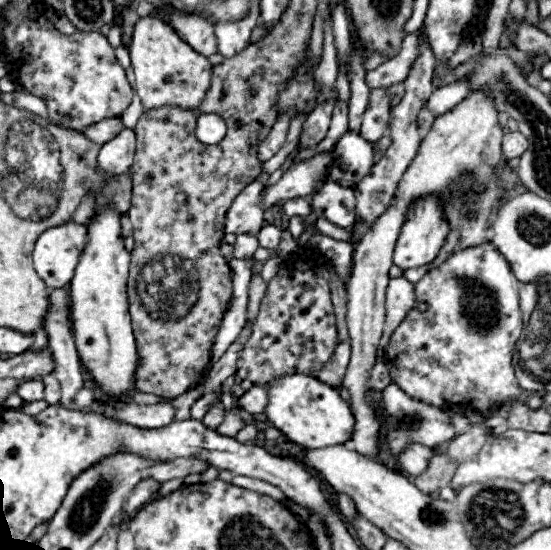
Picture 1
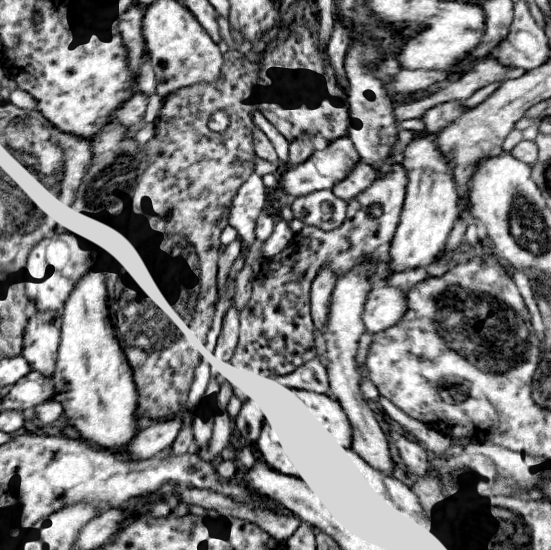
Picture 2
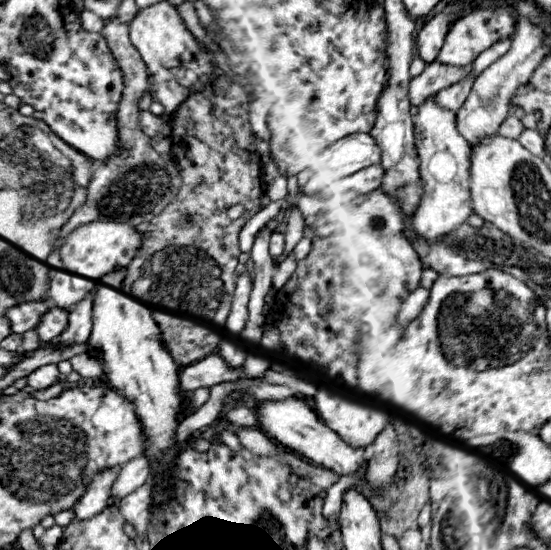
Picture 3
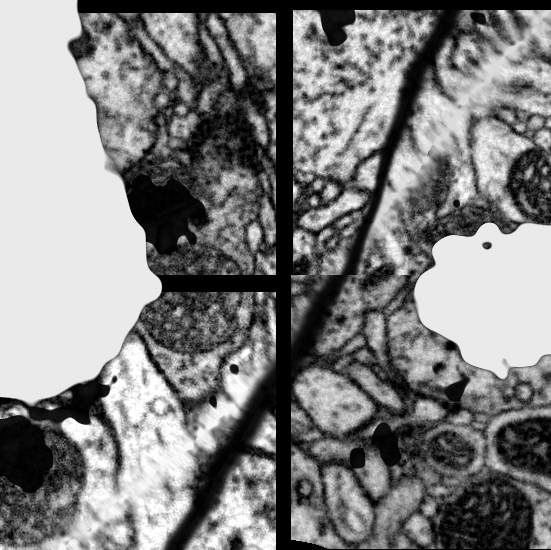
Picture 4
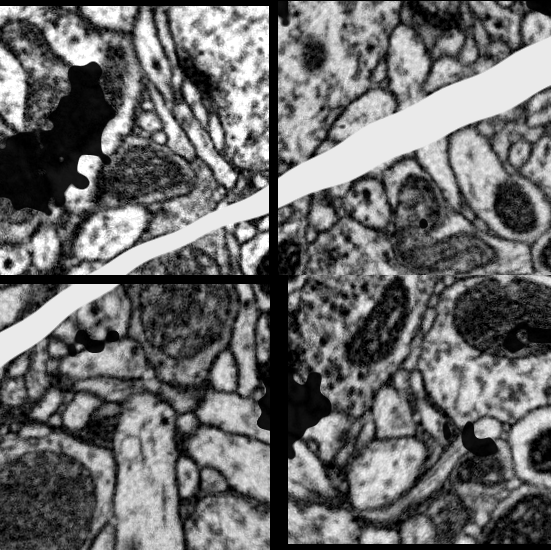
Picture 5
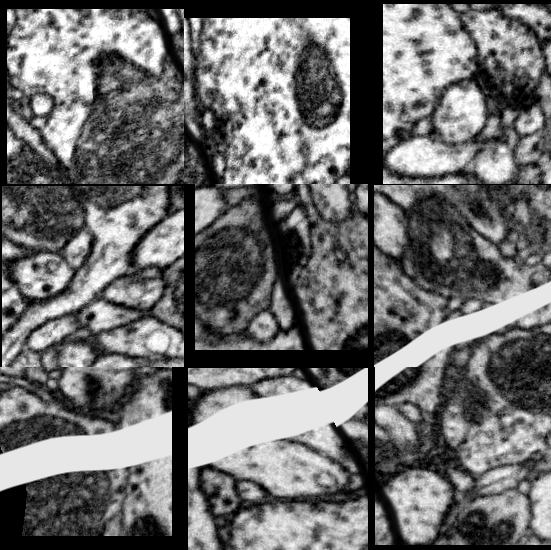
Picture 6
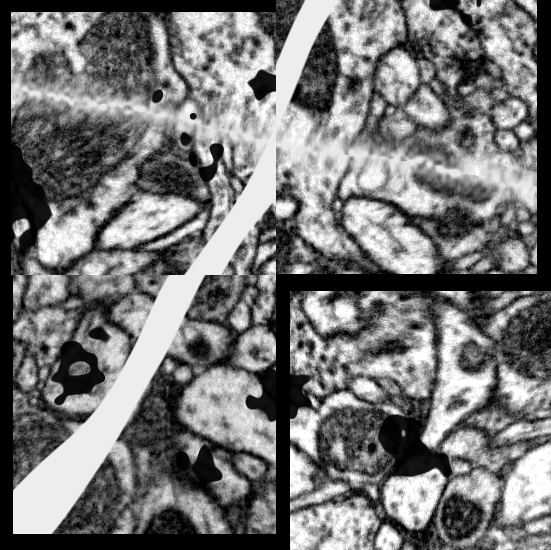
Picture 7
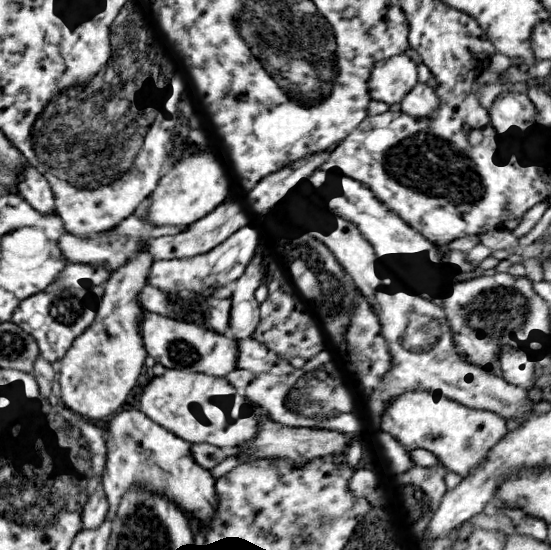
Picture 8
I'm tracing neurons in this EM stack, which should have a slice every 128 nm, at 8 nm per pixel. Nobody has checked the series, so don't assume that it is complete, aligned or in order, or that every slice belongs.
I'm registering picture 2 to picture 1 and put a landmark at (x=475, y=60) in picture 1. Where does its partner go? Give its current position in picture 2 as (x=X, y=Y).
(x=495, y=78)

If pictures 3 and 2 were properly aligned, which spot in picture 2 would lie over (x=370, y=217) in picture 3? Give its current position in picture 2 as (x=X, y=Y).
(x=363, y=224)

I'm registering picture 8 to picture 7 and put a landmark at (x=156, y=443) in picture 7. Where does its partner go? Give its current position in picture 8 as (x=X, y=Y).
(x=136, y=430)

